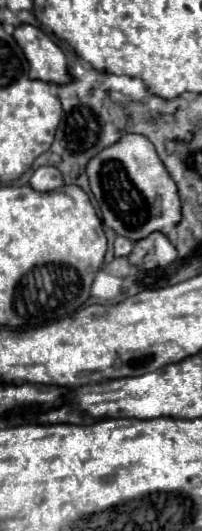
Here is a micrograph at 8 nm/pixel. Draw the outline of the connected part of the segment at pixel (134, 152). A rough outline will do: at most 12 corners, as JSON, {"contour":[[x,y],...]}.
{"contour":[[146,137],[88,163],[102,221],[136,243],[168,235],[176,183]]}

